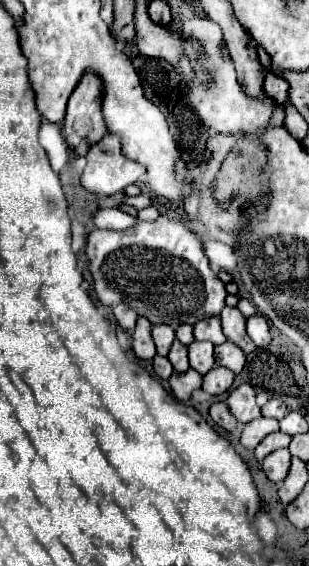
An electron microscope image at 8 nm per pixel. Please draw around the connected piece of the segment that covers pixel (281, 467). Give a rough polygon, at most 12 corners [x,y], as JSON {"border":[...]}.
{"border":[[288,449],[266,455],[262,467],[270,481],[282,483],[290,469]]}

